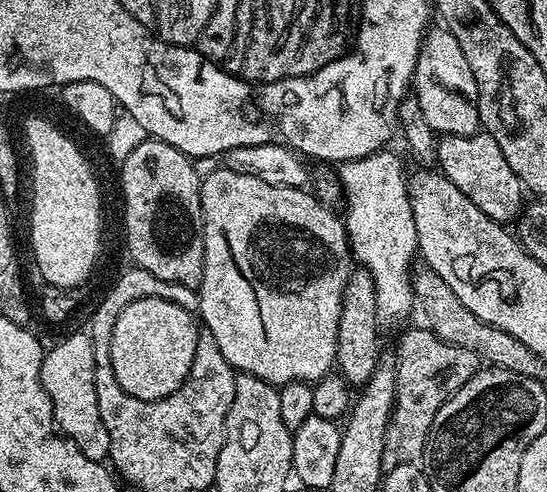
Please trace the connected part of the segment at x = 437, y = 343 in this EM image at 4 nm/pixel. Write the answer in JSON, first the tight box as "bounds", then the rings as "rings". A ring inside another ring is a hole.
{"bounds":[384,329,481,471],"rings":[[[408,329],[395,346],[395,408],[387,425],[384,471],[422,459],[433,416],[437,416],[441,404],[449,401],[481,369],[480,356],[469,348],[443,342],[433,331]]]}

